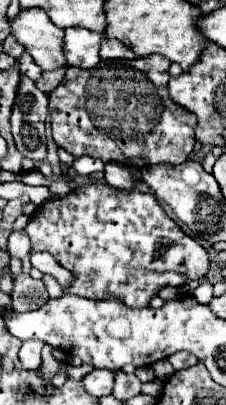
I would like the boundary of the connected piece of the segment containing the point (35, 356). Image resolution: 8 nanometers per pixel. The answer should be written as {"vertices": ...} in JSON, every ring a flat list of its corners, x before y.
{"vertices":[[28,340,22,343,18,356,25,369,34,370,41,365,43,345,43,342,37,340]]}

